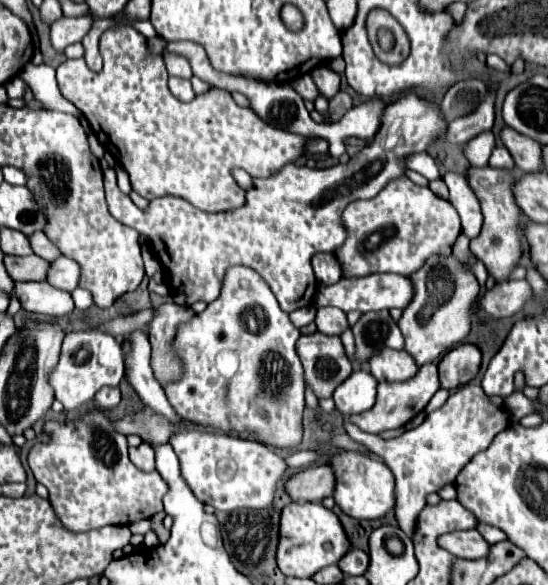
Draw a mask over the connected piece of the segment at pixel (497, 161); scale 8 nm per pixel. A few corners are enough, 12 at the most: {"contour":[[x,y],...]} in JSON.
{"contour":[[504,145],[492,151],[492,167],[512,169],[512,155]]}

